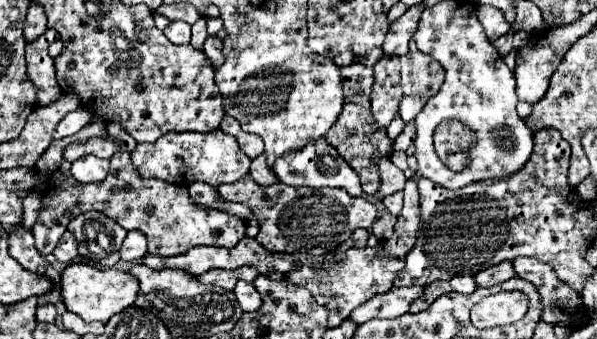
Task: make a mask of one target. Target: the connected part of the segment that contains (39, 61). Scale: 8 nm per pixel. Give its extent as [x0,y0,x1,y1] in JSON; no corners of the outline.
[25,29,61,105]

